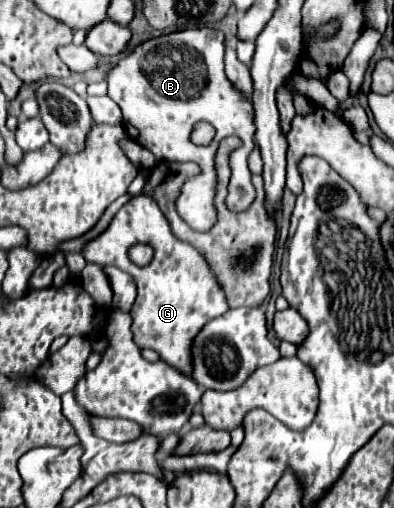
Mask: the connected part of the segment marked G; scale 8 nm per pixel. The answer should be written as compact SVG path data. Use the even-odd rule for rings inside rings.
M134 196L114 216L110 226L94 238L82 252L86 262L104 266L112 264L128 272L136 286L138 296L130 310L132 334L138 348L152 348L164 362L174 366L186 376L192 376L192 344L198 332L214 318L228 310L222 288L218 286L206 260L188 242L180 242L170 234L166 216L158 210L158 204L150 196ZM144 242L154 246L154 258L148 266L140 268L128 258L128 246Z

